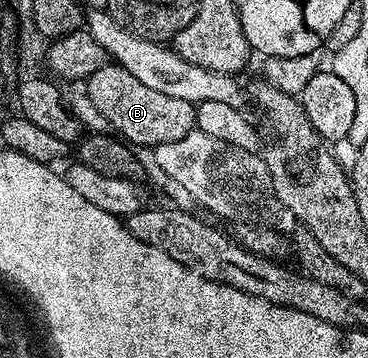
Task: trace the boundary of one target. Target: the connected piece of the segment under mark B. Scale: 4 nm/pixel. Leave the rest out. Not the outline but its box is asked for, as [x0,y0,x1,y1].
[86,64,196,148]

